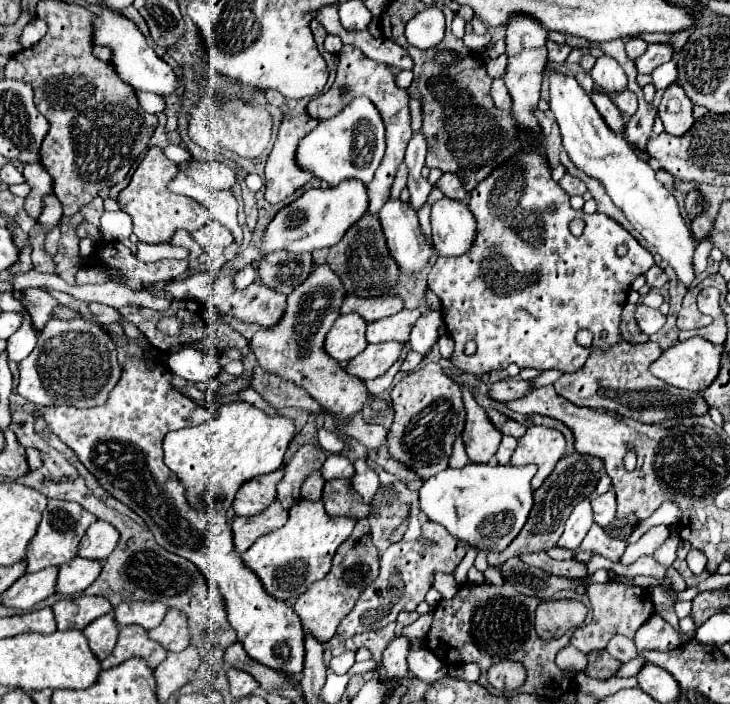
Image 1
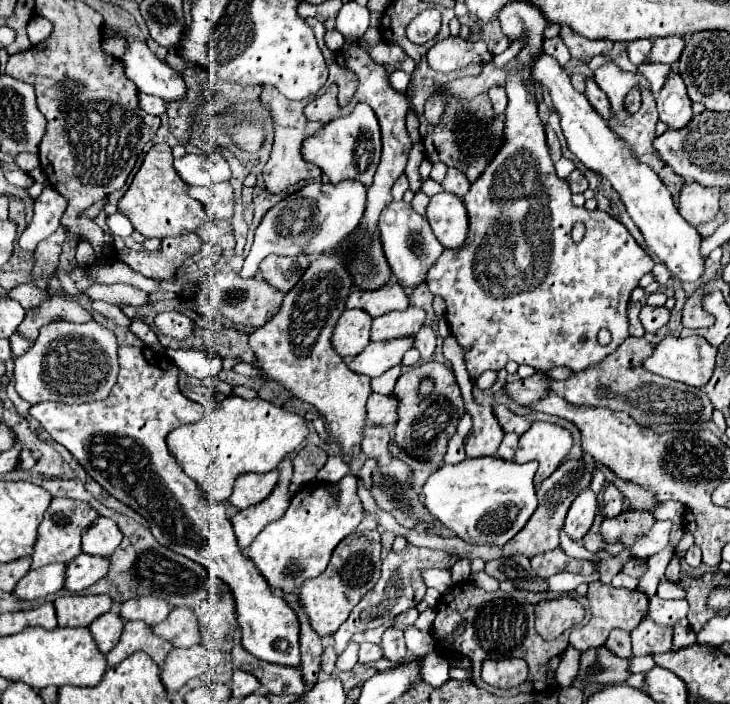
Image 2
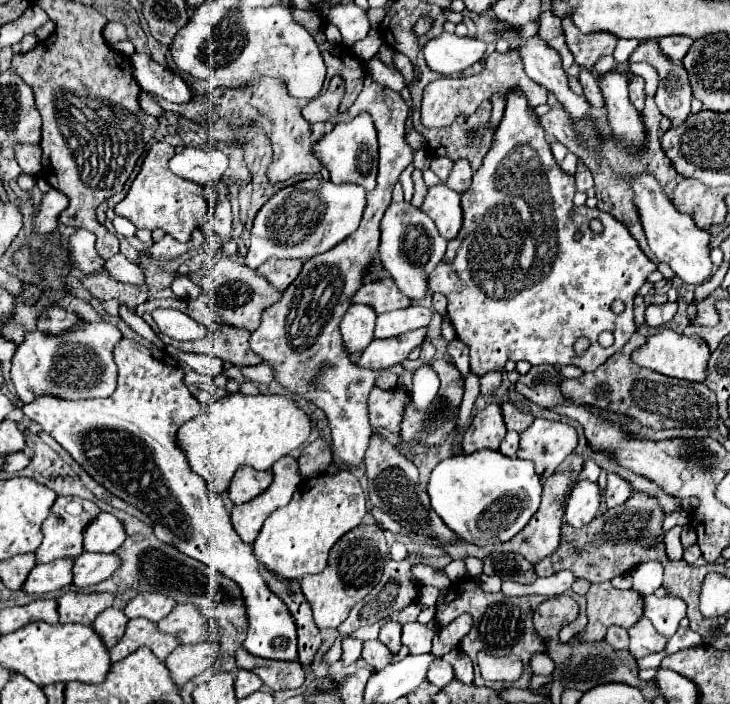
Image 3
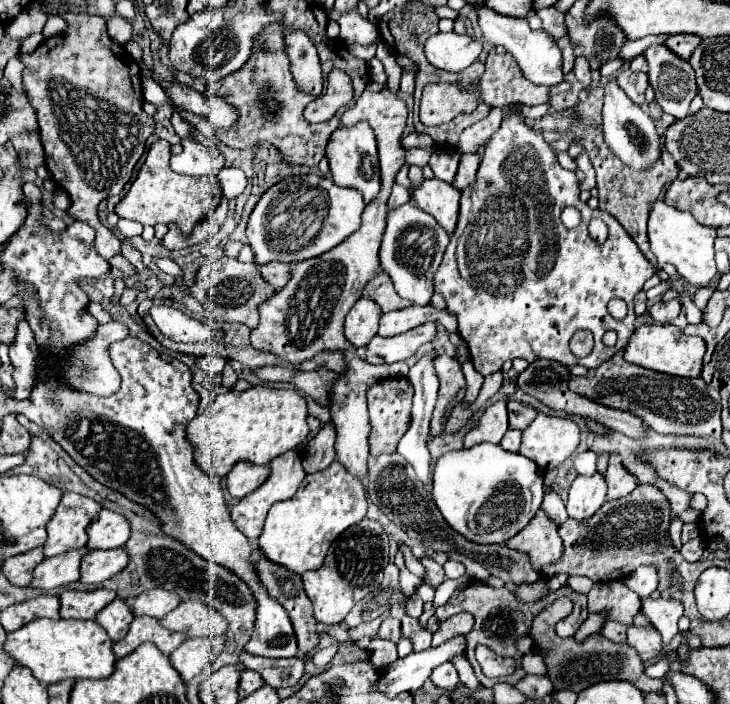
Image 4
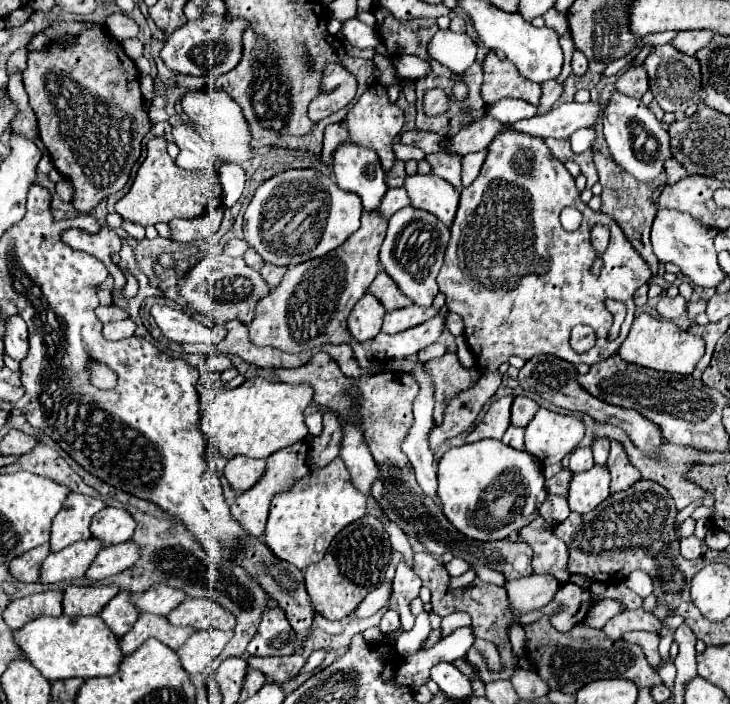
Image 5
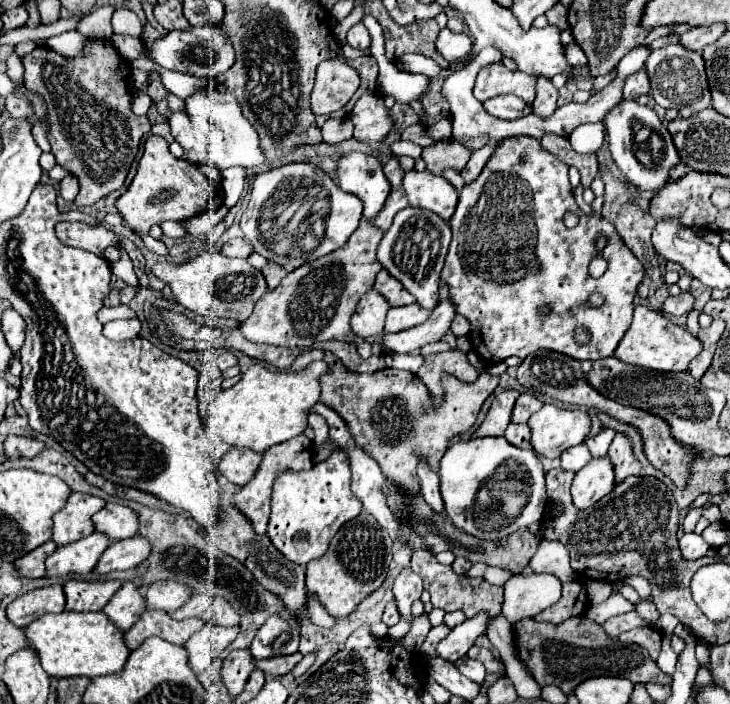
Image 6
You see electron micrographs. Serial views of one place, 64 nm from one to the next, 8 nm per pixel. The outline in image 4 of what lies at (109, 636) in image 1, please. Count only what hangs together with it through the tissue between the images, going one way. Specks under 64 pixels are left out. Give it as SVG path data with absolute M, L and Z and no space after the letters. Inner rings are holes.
M114 598L104 610L98 612L96 620L108 632L112 642L118 642L120 638L126 636L130 624L134 620L134 614L132 614L132 608L130 608L130 604L126 600Z

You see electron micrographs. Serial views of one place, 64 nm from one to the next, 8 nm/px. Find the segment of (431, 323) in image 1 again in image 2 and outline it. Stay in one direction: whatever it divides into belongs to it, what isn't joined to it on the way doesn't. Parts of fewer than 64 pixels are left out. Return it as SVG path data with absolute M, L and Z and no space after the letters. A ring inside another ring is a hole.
M424 326L422 330L420 330L420 334L416 334L416 342L414 342L414 346L420 351L424 351L422 354L430 355L435 350L436 346L436 334L428 328L428 326Z

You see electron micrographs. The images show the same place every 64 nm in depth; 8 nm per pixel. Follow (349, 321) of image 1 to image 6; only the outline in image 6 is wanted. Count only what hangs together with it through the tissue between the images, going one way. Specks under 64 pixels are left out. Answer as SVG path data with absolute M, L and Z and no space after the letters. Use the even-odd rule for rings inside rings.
M374 288L368 290L358 302L358 308L352 316L352 330L362 338L380 334L384 330L384 320L388 310L390 310L388 300L384 300L384 296Z

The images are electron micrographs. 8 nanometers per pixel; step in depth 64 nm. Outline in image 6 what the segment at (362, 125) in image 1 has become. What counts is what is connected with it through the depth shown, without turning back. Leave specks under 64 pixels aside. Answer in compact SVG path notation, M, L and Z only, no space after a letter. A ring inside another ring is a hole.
M350 152L340 158L338 186L364 202L364 218L370 222L376 220L392 192L378 158L362 152Z

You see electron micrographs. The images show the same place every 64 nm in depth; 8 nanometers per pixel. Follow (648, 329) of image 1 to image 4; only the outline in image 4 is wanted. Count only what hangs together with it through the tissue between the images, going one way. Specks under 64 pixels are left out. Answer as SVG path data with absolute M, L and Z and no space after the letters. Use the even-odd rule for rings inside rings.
M676 298L676 300L670 300L670 302L662 302L662 300L660 300L660 302L652 304L650 316L652 316L654 322L666 324L666 322L672 322L672 320L680 314L680 308L682 308L682 304L680 304L678 298Z

